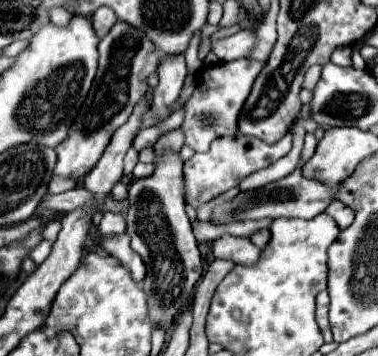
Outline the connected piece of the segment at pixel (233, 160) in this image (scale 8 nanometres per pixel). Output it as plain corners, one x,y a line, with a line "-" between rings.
287,133
279,143
267,145
255,137
249,135
237,135
235,139
215,139
205,153
195,153
183,167
185,175
185,201
193,207
199,207
201,203
211,201
213,197
225,193
231,187
237,187
239,181
259,169
269,167
283,155
287,155
291,149
291,133

